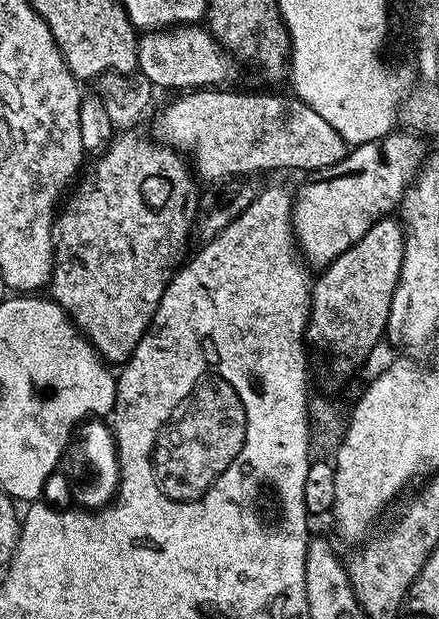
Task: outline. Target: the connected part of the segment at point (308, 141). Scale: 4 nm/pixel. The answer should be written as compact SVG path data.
M195 89L174 99L158 115L153 134L163 144L173 145L192 158L193 170L206 182L218 183L239 177L258 177L261 171L282 171L291 167L294 171L317 173L325 167L339 163L348 153L348 144L304 101L286 95L245 95L234 89Z

